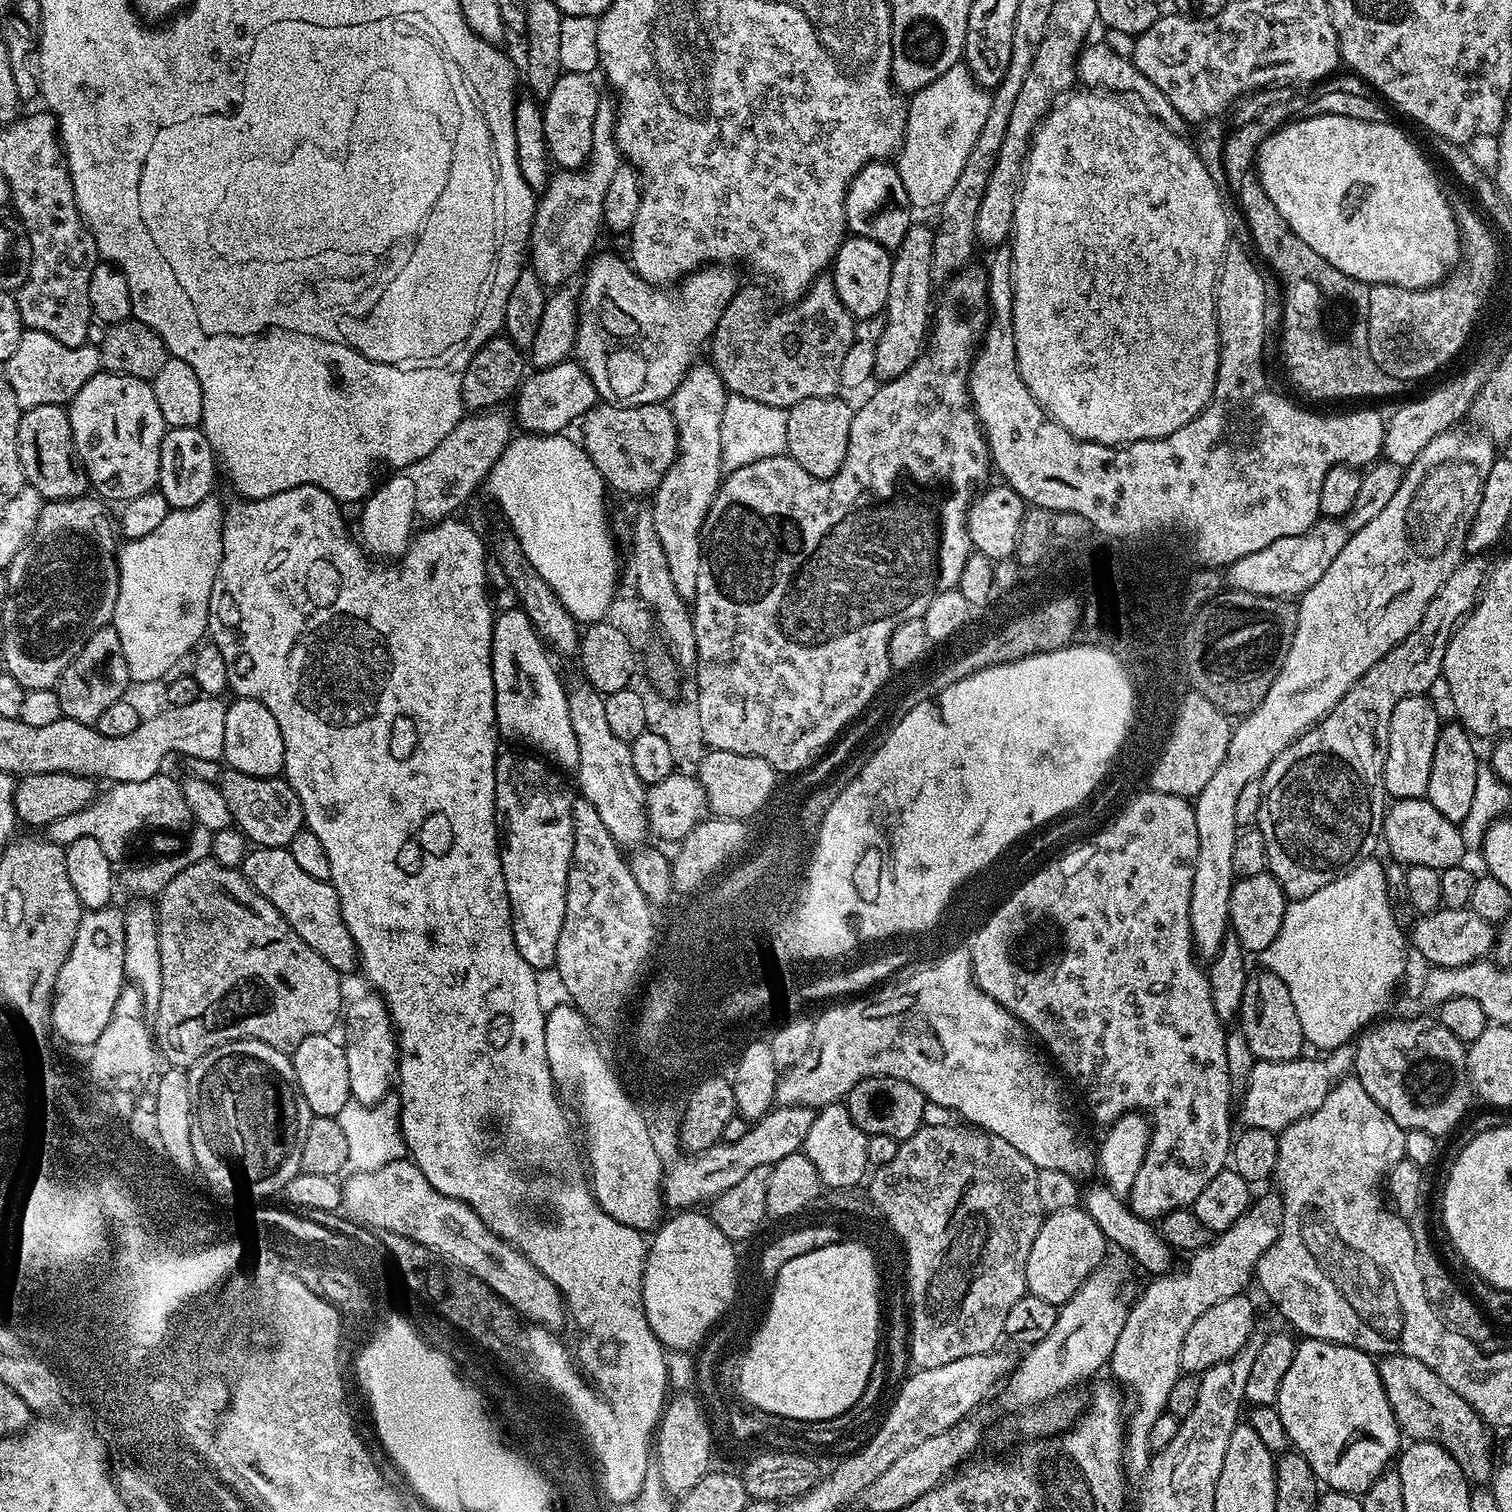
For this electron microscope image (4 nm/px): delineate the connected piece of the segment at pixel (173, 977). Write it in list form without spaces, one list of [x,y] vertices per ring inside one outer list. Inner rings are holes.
[[[211,858],[203,860],[202,862],[194,862],[194,866],[186,866],[186,870],[182,870],[182,874],[175,876],[173,880],[170,881],[170,886],[166,886],[160,891],[158,897],[158,907],[156,911],[156,924],[157,924],[157,934],[158,934],[158,953],[161,954],[161,968],[162,968],[162,994],[159,999],[158,1006],[154,1011],[154,1017],[156,1017],[156,1024],[154,1022],[154,1039],[156,1042],[156,1047],[158,1049],[159,1055],[164,1056],[169,1061],[167,1062],[173,1068],[189,1069],[195,1064],[199,1056],[204,1056],[208,1053],[211,1048],[217,1048],[220,1044],[226,1044],[230,1040],[261,1040],[266,1042],[266,1046],[274,1046],[274,1050],[282,1050],[283,1052],[291,1053],[298,1046],[298,1042],[304,1041],[305,1038],[310,1038],[311,1036],[323,1036],[325,1034],[331,1033],[332,1027],[336,1024],[336,1019],[341,1019],[342,1016],[342,1004],[340,1008],[340,980],[342,980],[341,973],[334,971],[330,966],[330,962],[326,962],[326,958],[319,956],[314,949],[310,946],[306,946],[306,942],[302,942],[302,938],[298,938],[296,931],[290,926],[290,922],[286,922],[286,918],[282,918],[282,914],[278,914],[278,910],[274,905],[271,904],[266,898],[262,898],[262,894],[258,894],[258,890],[254,890],[254,886],[249,882],[244,876],[243,871],[240,868],[227,868],[222,866],[216,860]]]

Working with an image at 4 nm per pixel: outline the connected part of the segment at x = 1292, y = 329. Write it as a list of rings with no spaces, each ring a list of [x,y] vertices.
[[[1249,178],[1238,191],[1240,212],[1248,219],[1248,232],[1256,243],[1255,255],[1265,260],[1280,275],[1284,283],[1284,368],[1288,376],[1308,396],[1316,400],[1352,400],[1354,398],[1380,398],[1390,396],[1415,385],[1411,377],[1396,377],[1378,368],[1369,350],[1368,289],[1369,285],[1342,274],[1322,254],[1314,254],[1294,230],[1278,214],[1278,206],[1270,202],[1259,179]]]

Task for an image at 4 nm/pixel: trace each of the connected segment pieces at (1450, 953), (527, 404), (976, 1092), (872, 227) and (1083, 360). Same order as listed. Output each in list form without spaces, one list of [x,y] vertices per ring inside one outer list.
[[[1446,908],[1421,915],[1410,929],[1410,944],[1424,960],[1429,960],[1429,965],[1438,968],[1457,968],[1466,966],[1475,960],[1483,960],[1493,951],[1494,948],[1494,926],[1486,922],[1486,918],[1478,918],[1471,908]]]
[[[570,358],[552,367],[537,369],[529,373],[521,381],[521,385],[516,394],[517,398],[516,412],[514,408],[517,423],[519,427],[521,424],[523,431],[533,435],[559,435],[563,433],[567,429],[565,427],[570,422],[574,420],[579,421],[585,412],[588,412],[599,401],[597,391],[594,390],[593,380],[582,370],[579,363]]]
[[[956,952],[956,956],[947,956],[947,958],[948,960],[944,960],[944,964],[940,964],[940,968],[932,968],[932,972],[926,972],[917,967],[909,980],[900,980],[897,984],[886,985],[887,983],[885,983],[883,986],[877,987],[871,994],[864,994],[856,998],[860,1000],[848,998],[843,1002],[836,1002],[828,1006],[833,1006],[833,1008],[828,1008],[820,1017],[815,1017],[814,1038],[810,1050],[806,1050],[806,1054],[802,1054],[802,1058],[798,1058],[798,1062],[794,1062],[791,1068],[783,1069],[779,1073],[779,1079],[776,1081],[775,1103],[781,1108],[797,1107],[819,1110],[828,1104],[843,1101],[847,1097],[848,1091],[860,1080],[871,1076],[902,1078],[902,1082],[910,1082],[910,1086],[918,1089],[929,1105],[937,1104],[940,1108],[949,1108],[950,1111],[957,1112],[964,1119],[961,1121],[975,1126],[979,1131],[988,1132],[998,1138],[1006,1138],[1006,1142],[1010,1142],[1010,1146],[1014,1146],[1014,1150],[1018,1150],[1018,1154],[1026,1154],[1026,1158],[1030,1158],[1030,1162],[1034,1162],[1034,1166],[1038,1170],[1062,1170],[1075,1177],[1079,1177],[1080,1172],[1090,1171],[1091,1168],[1093,1171],[1098,1164],[1097,1157],[1093,1153],[1091,1156],[1087,1146],[1080,1144],[1076,1124],[1072,1121],[1072,1112],[1068,1109],[1067,1102],[1064,1101],[1064,1088],[1060,1085],[1061,1077],[1059,1075],[1057,1075],[1058,1077],[1048,1076],[1047,1066],[1036,1057],[1035,1050],[1028,1045],[1028,1040],[1030,1041],[1028,1029],[998,1002],[994,1002],[994,998],[990,998],[983,990],[977,988],[976,984],[968,984],[968,970],[972,967],[972,960],[964,960],[964,956],[960,956],[960,952]]]
[[[873,160],[850,182],[844,199],[844,223],[854,236],[865,236],[882,247],[894,250],[906,238],[906,230],[914,223],[912,203],[908,201],[906,186],[898,174],[895,163]]]
[[[1100,90],[1079,91],[1073,91],[1071,94],[1065,95],[1060,101],[1057,101],[1042,119],[1036,134],[1032,137],[1032,144],[1025,160],[1023,182],[1020,186],[1019,197],[1016,199],[1010,247],[1012,250],[1012,273],[1014,274],[1012,321],[1014,322],[1014,346],[1016,347],[1018,370],[1022,382],[1026,382],[1030,394],[1034,394],[1039,401],[1043,401],[1043,404],[1049,404],[1049,408],[1056,413],[1056,416],[1060,417],[1060,420],[1063,420],[1063,424],[1067,424],[1068,428],[1072,429],[1072,432],[1076,432],[1080,436],[1089,437],[1092,440],[1105,440],[1105,442],[1135,440],[1136,437],[1141,436],[1160,436],[1185,424],[1189,417],[1192,417],[1193,413],[1196,412],[1196,409],[1201,409],[1206,403],[1216,385],[1220,360],[1217,357],[1216,348],[1216,308],[1212,305],[1212,284],[1213,277],[1220,274],[1220,264],[1224,261],[1224,255],[1230,243],[1230,237],[1228,237],[1228,212],[1224,209],[1226,200],[1219,196],[1218,186],[1214,184],[1213,179],[1207,174],[1206,166],[1203,165],[1195,147],[1189,141],[1187,144],[1183,140],[1185,137],[1181,133],[1170,131],[1161,120],[1155,120],[1154,117],[1137,110],[1131,103],[1129,103],[1130,105],[1123,104],[1118,98],[1119,95],[1105,94]]]

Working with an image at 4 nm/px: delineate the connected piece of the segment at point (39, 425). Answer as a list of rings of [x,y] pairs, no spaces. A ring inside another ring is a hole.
[[[51,404],[21,411],[18,422],[18,458],[22,462],[25,481],[36,488],[45,501],[69,500],[72,496],[83,496],[89,491],[88,478],[76,459],[76,448],[72,444],[67,407]]]

